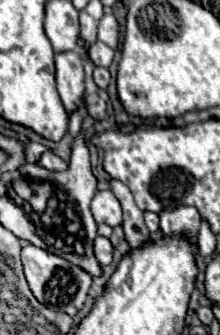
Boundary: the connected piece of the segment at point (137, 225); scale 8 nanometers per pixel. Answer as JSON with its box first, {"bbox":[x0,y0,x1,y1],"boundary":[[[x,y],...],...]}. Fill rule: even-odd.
{"bbox":[111,180,151,248],"boundary":[[[111,180],[111,190],[123,208],[123,232],[129,248],[141,248],[145,242],[151,240],[151,232],[143,222],[143,210],[137,208],[133,194],[123,182]]]}

